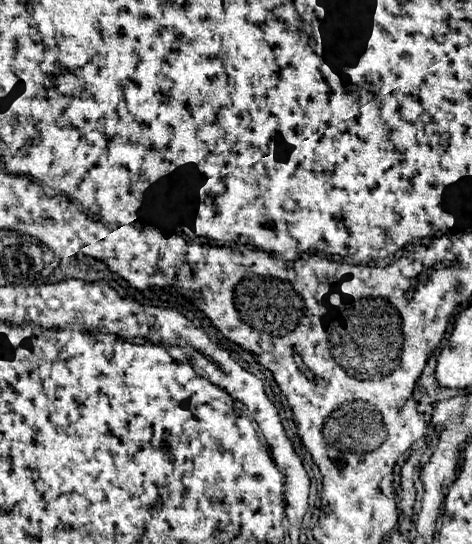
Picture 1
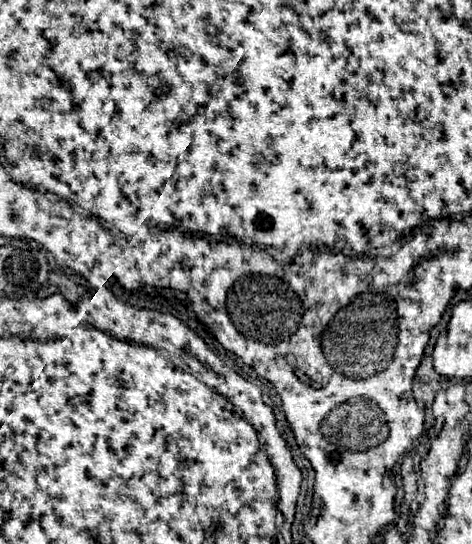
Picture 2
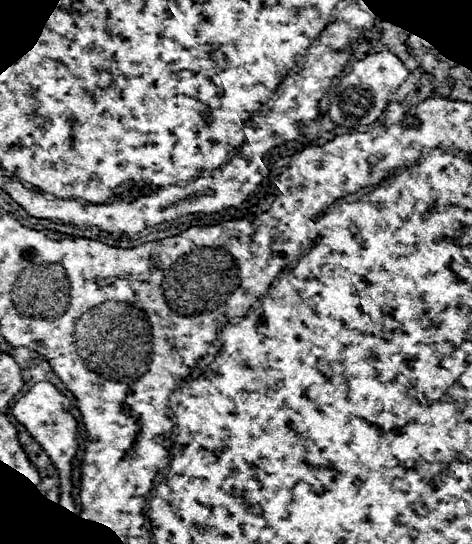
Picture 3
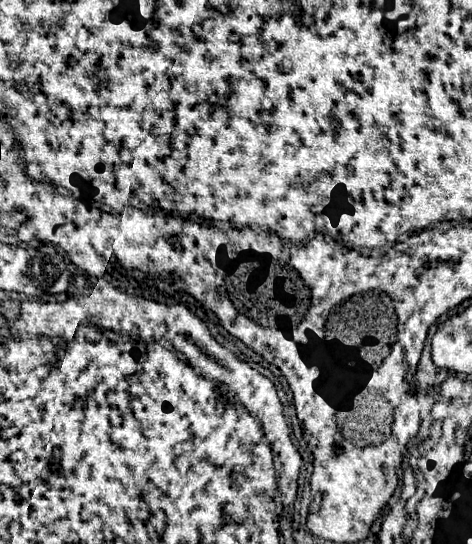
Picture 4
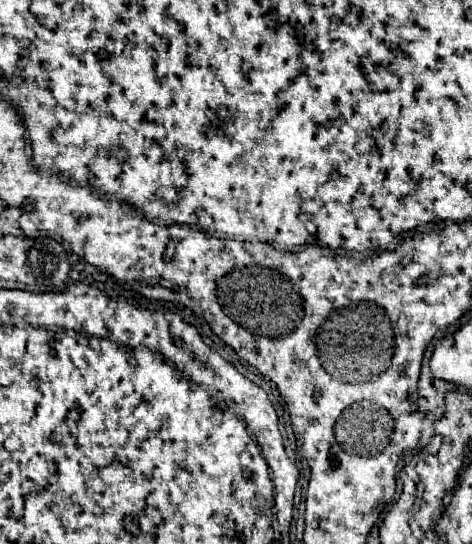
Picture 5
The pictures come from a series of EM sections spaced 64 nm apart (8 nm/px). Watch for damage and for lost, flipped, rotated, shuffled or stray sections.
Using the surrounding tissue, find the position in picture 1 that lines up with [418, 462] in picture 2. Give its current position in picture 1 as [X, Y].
[418, 467]

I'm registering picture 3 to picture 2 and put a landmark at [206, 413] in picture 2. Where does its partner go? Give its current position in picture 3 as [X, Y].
[142, 168]

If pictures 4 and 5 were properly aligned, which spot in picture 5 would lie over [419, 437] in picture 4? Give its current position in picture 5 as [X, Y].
[416, 448]

